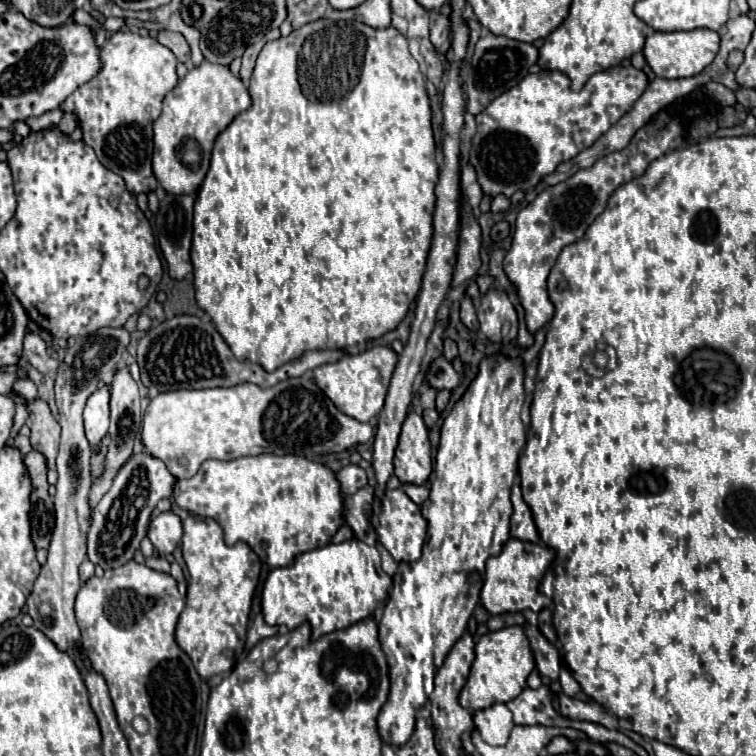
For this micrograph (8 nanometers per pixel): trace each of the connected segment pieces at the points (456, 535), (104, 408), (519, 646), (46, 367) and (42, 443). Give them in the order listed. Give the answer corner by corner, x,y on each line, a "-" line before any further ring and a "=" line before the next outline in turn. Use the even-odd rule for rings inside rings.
500,354
480,362
480,374
470,384
468,392
456,402
442,426
442,438
436,454
434,478
430,480
430,496
422,504
422,516
428,522
428,538
418,562
398,566
394,574
392,594
384,606
384,616
378,626
378,640
388,660
390,694
378,714
378,734
382,742
394,748
404,746
416,726
418,710
426,704
434,690
435,673
452,644
464,634
468,618
480,600
480,590
486,578
486,560
498,556
510,538
510,488
518,474
518,458
526,444
520,412
524,406
524,366
520,360
508,360
=
104,384
86,400
84,406
84,428
86,438
92,446
100,444
100,440
106,436
108,420
110,420
110,384
=
508,626
488,632
476,642
476,660
459,694
459,703
469,711
488,708
496,702
510,702
526,688
526,678
534,670
534,656
522,626
=
32,332
24,338
24,356
42,374
54,374
58,370
58,360
50,356
44,340
=
44,400
28,402
26,410
28,410
28,426
32,430
30,434
32,450
40,452
46,458
46,466
49,470
55,470
60,448
61,427
50,414
50,408

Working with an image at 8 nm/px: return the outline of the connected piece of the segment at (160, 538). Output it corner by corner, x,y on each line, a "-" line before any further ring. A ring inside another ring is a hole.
174,512
156,514
148,528
148,538
160,556
172,554
182,538
182,524

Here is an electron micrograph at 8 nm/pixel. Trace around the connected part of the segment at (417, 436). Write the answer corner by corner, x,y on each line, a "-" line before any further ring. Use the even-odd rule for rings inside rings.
408,414
394,452
394,476
402,484
424,484
432,472
428,430
420,414

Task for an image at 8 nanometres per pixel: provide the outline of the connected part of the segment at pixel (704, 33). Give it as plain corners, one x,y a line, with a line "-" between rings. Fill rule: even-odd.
696,28
690,32
650,32
644,44
646,64
658,78
690,78
700,74
716,56
720,48
720,36
714,30

